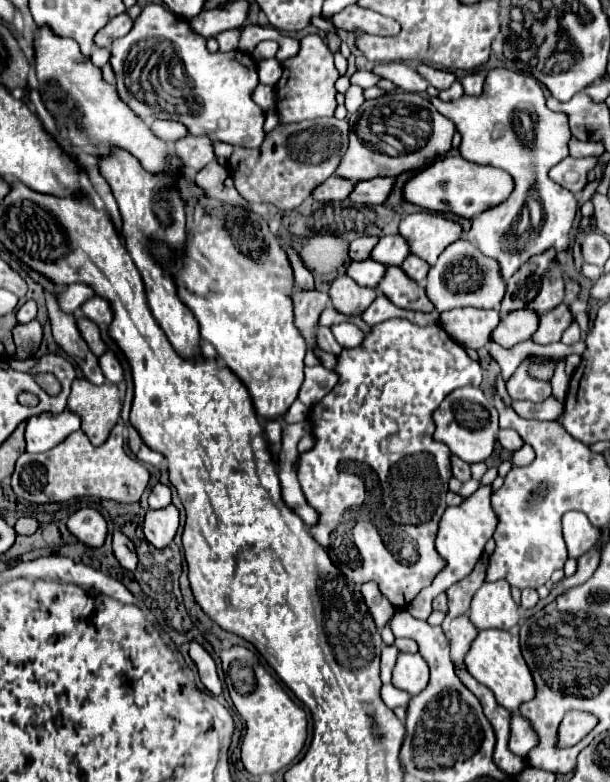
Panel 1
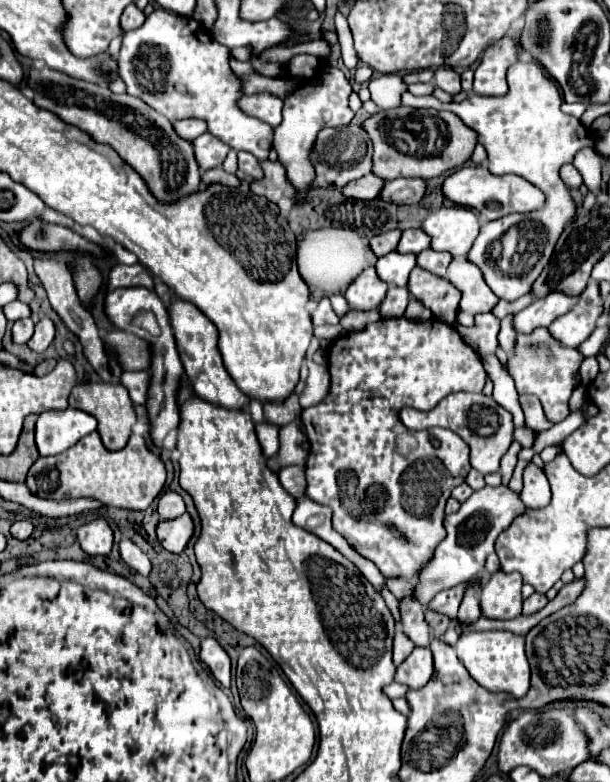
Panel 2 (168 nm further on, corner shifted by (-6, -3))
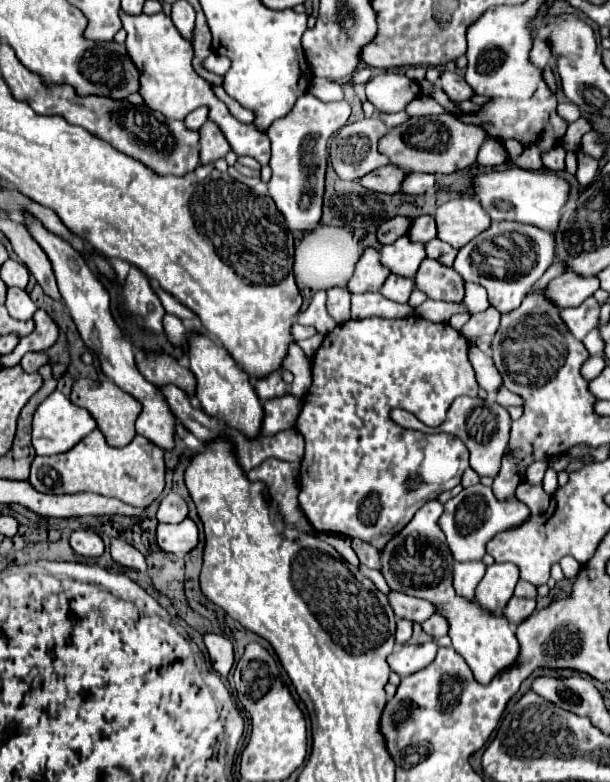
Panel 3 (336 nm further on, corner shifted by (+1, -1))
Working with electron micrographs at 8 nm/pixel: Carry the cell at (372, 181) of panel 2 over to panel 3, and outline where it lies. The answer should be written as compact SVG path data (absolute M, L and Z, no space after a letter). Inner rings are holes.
M382 166L376 168L374 172L366 174L360 180L360 186L364 186L366 190L372 192L380 192L380 194L396 194L400 190L400 180L404 178L404 172L400 168L394 166Z

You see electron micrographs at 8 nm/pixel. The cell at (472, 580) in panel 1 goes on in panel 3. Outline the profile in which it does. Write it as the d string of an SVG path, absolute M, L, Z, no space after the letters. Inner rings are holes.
M390 592L388 600L390 600L398 618L406 618L406 620L412 620L412 622L422 624L424 620L428 620L436 612L432 602L422 600L422 598L414 598L414 596L408 596L408 594L402 594L402 592Z

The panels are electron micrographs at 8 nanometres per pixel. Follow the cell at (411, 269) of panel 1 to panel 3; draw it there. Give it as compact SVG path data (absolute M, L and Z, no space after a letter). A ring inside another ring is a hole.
M436 238L426 242L426 256L428 258L434 258L438 262L442 262L444 266L452 266L454 264L454 258L456 258L456 250L450 248L450 244L444 244L442 240L438 242Z

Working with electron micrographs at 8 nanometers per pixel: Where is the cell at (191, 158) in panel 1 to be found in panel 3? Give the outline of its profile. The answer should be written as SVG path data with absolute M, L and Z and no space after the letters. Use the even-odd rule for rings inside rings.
M206 122L200 130L200 164L212 164L218 158L224 158L230 150L230 144L222 136L220 128L214 122Z

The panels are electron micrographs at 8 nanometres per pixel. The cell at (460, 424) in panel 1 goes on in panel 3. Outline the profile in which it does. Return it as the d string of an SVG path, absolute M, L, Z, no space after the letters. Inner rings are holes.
M458 396L448 412L446 412L446 420L436 426L436 428L430 428L426 426L424 422L420 422L412 412L408 410L402 410L402 408L394 408L390 412L390 418L400 424L402 428L410 428L410 430L420 430L420 432L448 432L448 434L454 434L458 436L466 448L470 450L470 468L474 472L478 472L478 476L496 476L500 472L500 460L502 460L502 454L504 454L504 448L508 444L508 438L510 438L510 416L508 416L508 410L502 408L494 398L470 398L470 396Z

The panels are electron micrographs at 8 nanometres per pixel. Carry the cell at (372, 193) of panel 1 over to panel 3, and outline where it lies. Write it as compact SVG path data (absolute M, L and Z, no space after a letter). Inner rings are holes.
M408 174L400 184L400 192L418 196L418 194L424 194L426 190L434 188L434 184L436 184L434 174Z

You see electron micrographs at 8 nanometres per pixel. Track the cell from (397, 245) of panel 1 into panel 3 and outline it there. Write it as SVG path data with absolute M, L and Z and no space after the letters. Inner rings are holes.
M420 216L420 218L416 218L416 220L410 224L408 238L410 238L412 242L422 242L422 244L426 244L426 242L432 240L432 238L436 238L434 218L432 218L432 216Z

